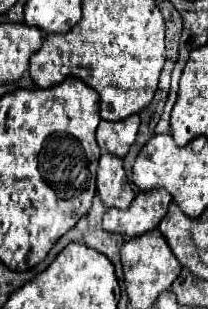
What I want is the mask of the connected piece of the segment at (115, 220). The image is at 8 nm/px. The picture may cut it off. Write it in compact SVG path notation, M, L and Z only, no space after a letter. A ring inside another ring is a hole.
M165 188L139 192L127 210L109 208L103 216L103 228L107 232L117 232L125 238L155 230L161 218L167 214L169 202L171 194Z

